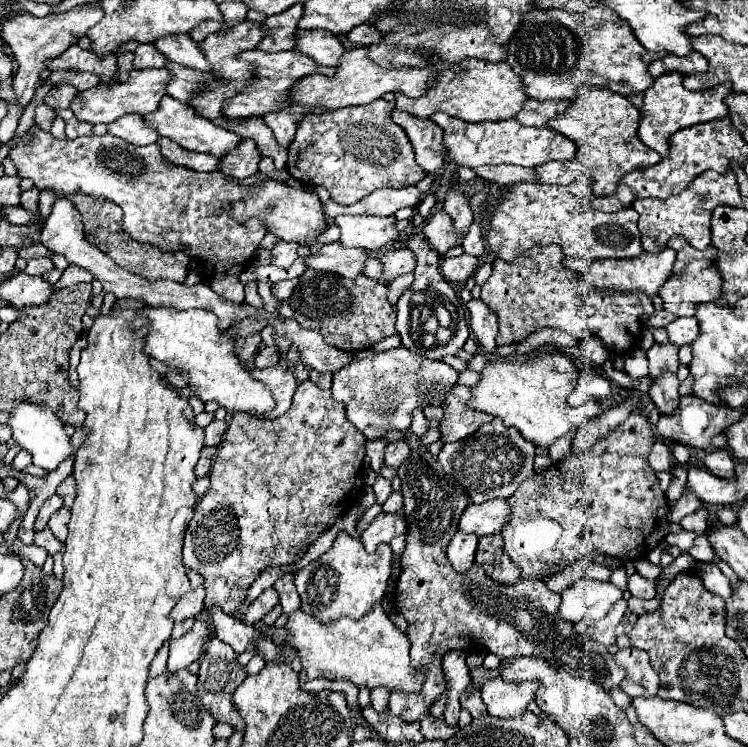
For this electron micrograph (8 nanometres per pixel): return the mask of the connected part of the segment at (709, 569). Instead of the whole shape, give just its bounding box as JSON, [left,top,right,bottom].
[697,563,731,601]

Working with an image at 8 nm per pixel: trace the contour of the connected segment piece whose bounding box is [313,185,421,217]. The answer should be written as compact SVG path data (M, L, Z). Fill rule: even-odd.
M318 185L313 187L317 197L323 203L323 211L329 217L337 217L337 215L387 215L389 217L397 209L415 207L421 201L421 191L415 185L401 187L401 189L391 189L391 187L377 189L353 205L339 205L331 199L329 191L321 189Z

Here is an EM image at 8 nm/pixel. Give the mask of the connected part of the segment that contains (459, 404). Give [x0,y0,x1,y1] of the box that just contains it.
[439,385,493,443]

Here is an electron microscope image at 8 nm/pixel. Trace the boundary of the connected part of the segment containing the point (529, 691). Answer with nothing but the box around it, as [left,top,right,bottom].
[481,675,539,717]

